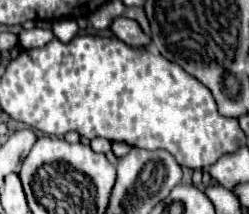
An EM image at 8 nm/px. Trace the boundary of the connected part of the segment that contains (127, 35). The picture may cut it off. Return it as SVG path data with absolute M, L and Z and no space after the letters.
M118 17L112 21L110 25L110 31L120 39L124 41L126 45L130 47L148 47L150 45L150 37L142 33L140 25L132 19L126 19L126 17Z

